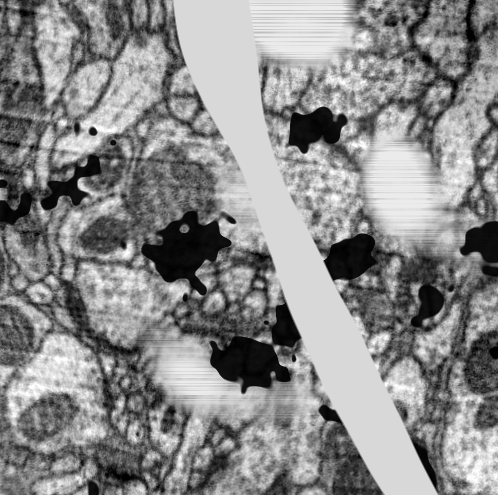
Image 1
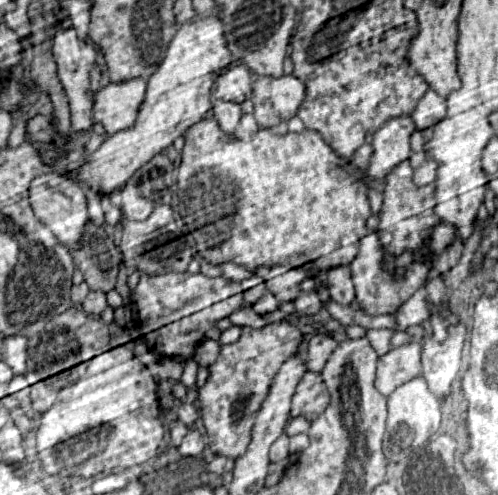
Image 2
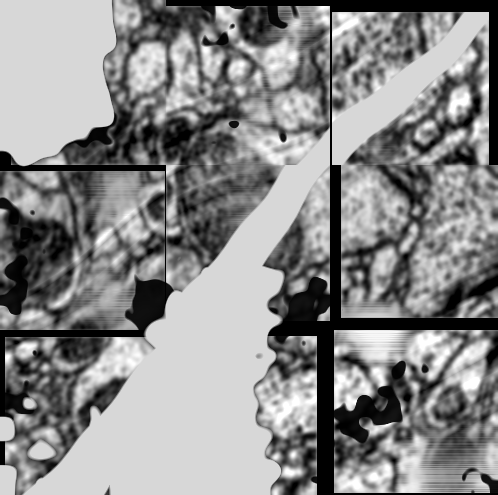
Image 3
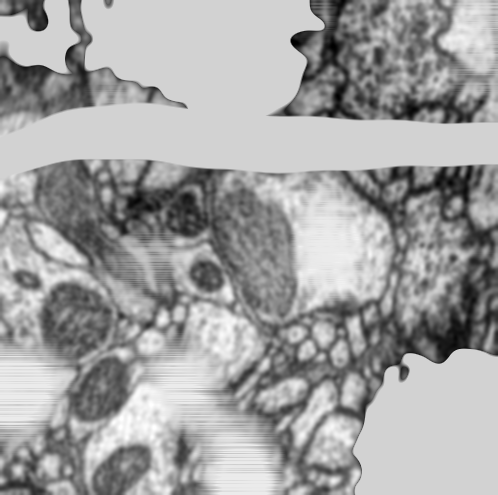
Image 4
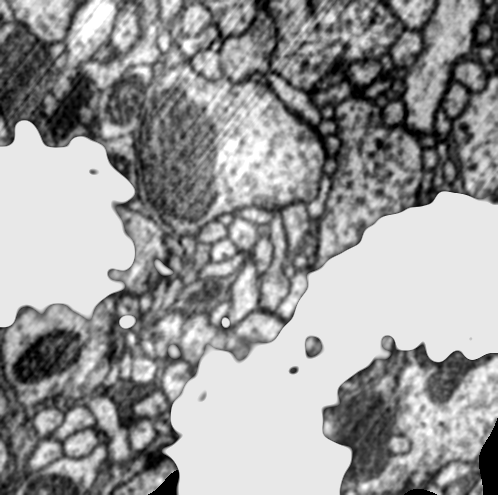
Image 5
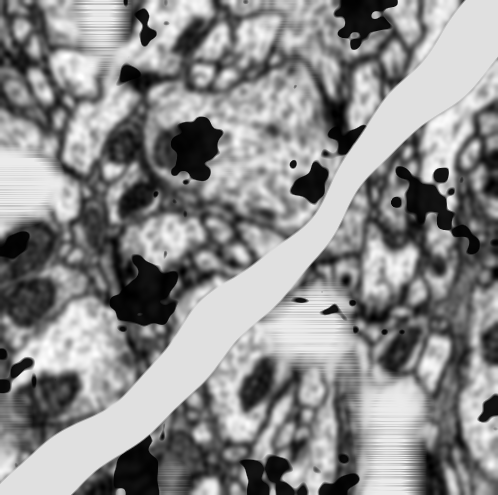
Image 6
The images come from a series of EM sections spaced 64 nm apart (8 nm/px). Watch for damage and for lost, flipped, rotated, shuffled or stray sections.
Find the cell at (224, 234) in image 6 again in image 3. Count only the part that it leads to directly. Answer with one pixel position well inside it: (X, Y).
(298, 286)

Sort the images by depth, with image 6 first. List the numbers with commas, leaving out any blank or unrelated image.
6, 2, 1, 4, 5, 3

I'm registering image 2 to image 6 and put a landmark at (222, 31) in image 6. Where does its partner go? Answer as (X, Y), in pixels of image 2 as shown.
(241, 78)

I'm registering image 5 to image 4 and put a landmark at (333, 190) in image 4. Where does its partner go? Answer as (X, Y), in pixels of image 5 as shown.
(259, 104)

